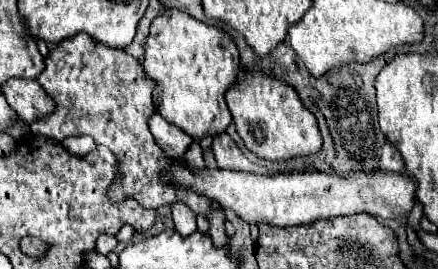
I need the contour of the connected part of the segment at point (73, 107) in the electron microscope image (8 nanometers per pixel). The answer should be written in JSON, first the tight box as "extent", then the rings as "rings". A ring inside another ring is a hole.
{"extent":[31,34,229,248],"rings":[[[77,34],[51,48],[45,60],[45,70],[39,74],[37,82],[55,102],[55,110],[31,124],[33,134],[41,134],[57,142],[63,142],[69,136],[93,136],[95,142],[107,146],[119,162],[121,178],[111,186],[111,200],[117,202],[133,196],[147,210],[157,210],[169,202],[183,202],[195,214],[203,214],[211,222],[209,236],[217,248],[229,246],[229,236],[225,232],[227,218],[221,208],[213,208],[207,198],[189,190],[161,186],[161,178],[157,178],[161,166],[169,166],[171,160],[161,154],[147,128],[149,114],[155,110],[151,98],[153,80],[147,78],[141,62],[123,50],[109,50],[105,46],[97,46],[97,42],[89,42],[87,34]]]}

